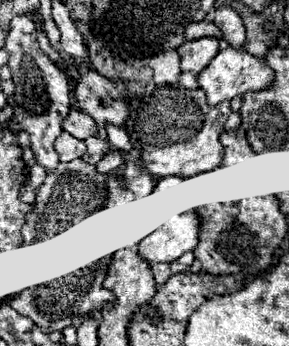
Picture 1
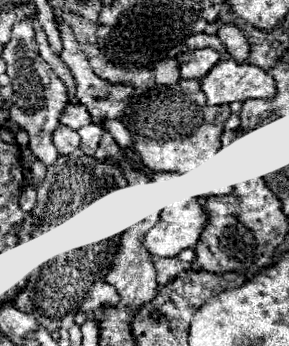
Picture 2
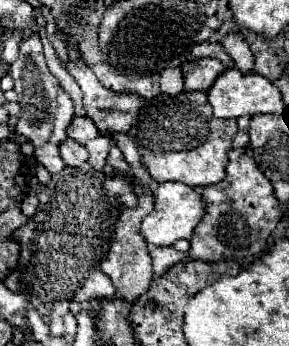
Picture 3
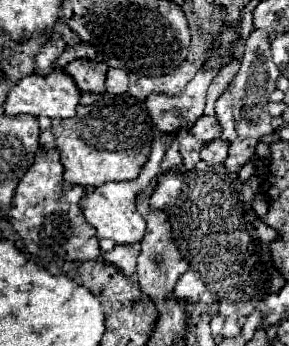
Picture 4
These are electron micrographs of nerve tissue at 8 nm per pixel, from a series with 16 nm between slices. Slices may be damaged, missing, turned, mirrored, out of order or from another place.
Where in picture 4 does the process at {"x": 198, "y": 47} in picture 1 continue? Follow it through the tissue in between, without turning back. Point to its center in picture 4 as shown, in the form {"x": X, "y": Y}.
{"x": 88, "y": 74}

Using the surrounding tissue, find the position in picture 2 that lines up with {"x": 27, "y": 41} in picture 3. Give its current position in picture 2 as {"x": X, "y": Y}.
{"x": 18, "y": 23}

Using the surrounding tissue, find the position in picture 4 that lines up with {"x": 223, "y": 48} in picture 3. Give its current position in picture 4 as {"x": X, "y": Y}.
{"x": 65, "y": 48}

